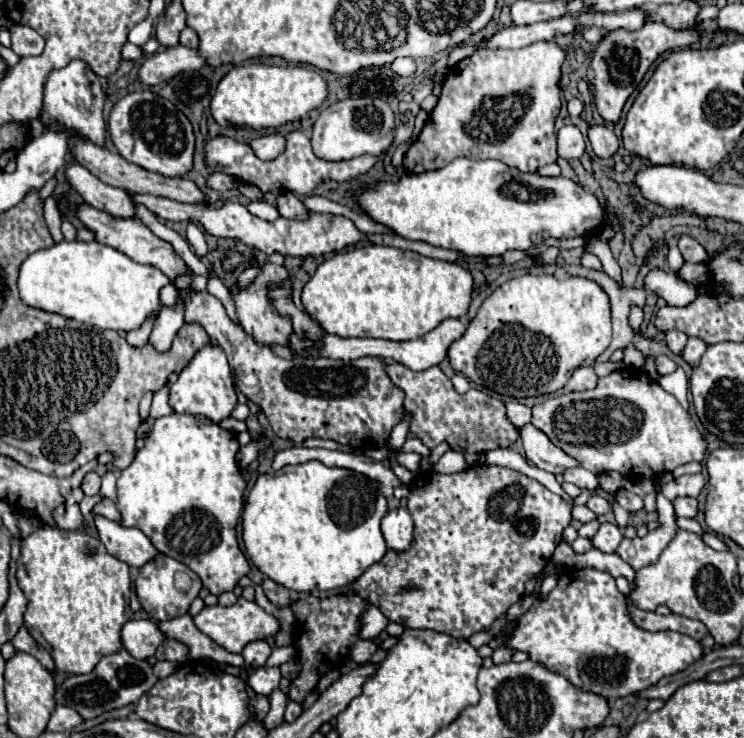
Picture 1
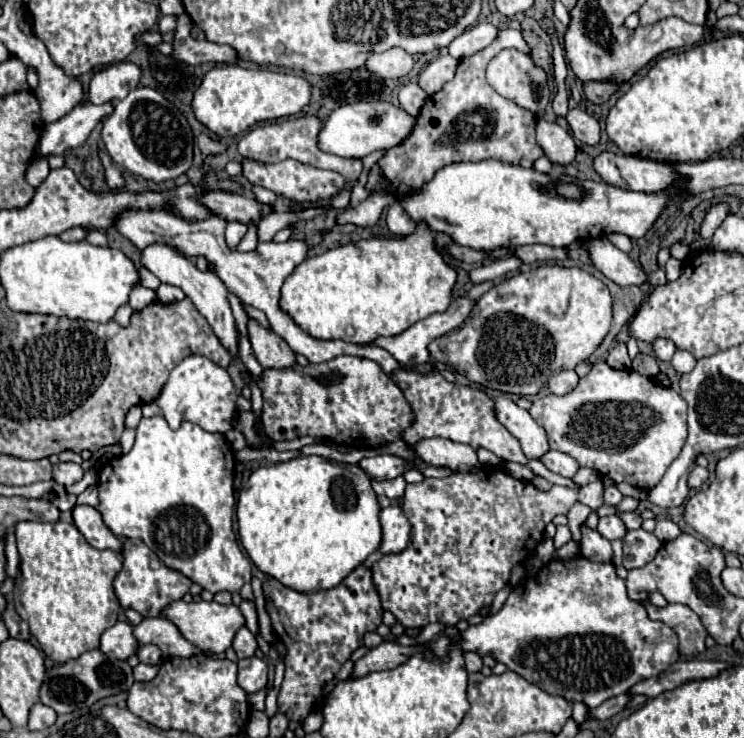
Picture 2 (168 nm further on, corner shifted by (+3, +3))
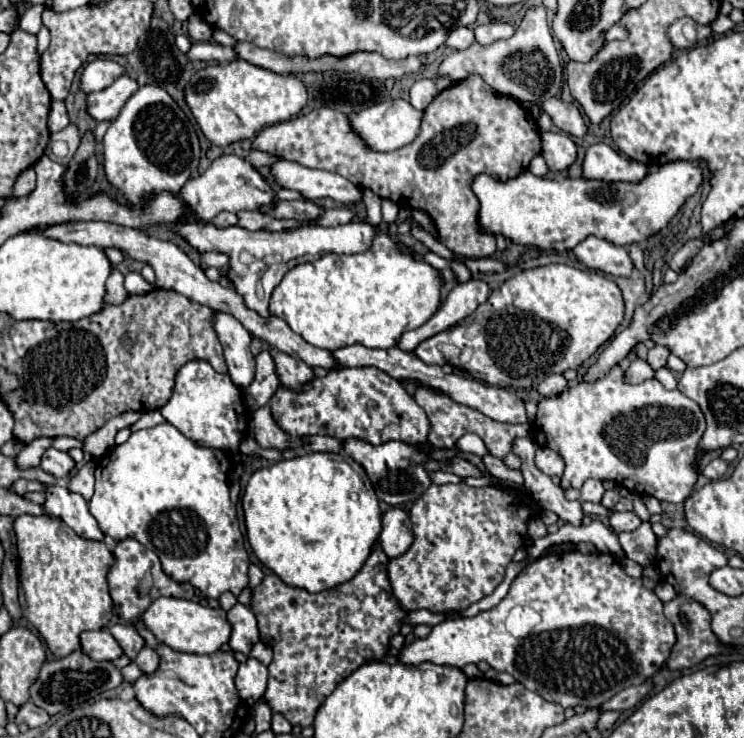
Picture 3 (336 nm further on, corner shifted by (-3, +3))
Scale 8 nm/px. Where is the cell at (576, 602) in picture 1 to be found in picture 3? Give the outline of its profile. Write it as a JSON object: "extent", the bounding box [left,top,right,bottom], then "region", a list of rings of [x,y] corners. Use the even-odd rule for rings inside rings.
{"extent":[399,551,675,709],"region":[[[567,551],[567,553],[561,553],[561,555],[545,555],[545,557],[539,557],[537,561],[533,561],[531,565],[527,565],[517,577],[515,581],[511,583],[511,589],[507,593],[507,597],[497,605],[493,607],[491,611],[483,611],[479,613],[477,617],[461,617],[461,619],[445,619],[443,623],[435,625],[433,631],[429,633],[429,637],[425,639],[415,639],[411,641],[409,645],[405,645],[401,651],[399,651],[399,661],[405,663],[405,665],[421,665],[425,661],[429,663],[435,663],[435,665],[451,665],[451,667],[465,667],[467,663],[479,663],[479,661],[487,661],[495,671],[507,671],[511,673],[519,683],[523,683],[529,691],[535,691],[539,693],[541,697],[545,697],[547,701],[553,701],[553,703],[561,703],[565,709],[567,707],[577,707],[577,705],[583,705],[583,707],[597,707],[601,705],[603,701],[609,701],[615,693],[619,693],[621,689],[625,687],[631,687],[631,685],[641,685],[645,683],[647,679],[651,679],[665,663],[667,663],[667,657],[669,653],[661,653],[659,651],[659,645],[661,643],[669,643],[673,645],[675,643],[675,629],[673,625],[667,621],[667,617],[663,615],[663,603],[661,599],[643,587],[641,579],[633,579],[629,577],[623,567],[617,563],[617,559],[609,553],[589,553],[589,555],[583,555],[579,551]],[[511,609],[519,609],[519,617],[515,617],[515,631],[509,629],[507,625],[507,615],[511,613]]]}

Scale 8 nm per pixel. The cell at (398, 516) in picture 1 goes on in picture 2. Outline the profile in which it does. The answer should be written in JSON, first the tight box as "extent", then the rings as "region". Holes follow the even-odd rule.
{"extent":[379,505,411,553],"region":[[[389,505],[381,509],[381,527],[383,527],[383,541],[379,547],[381,553],[401,553],[409,545],[411,525],[399,505]]]}

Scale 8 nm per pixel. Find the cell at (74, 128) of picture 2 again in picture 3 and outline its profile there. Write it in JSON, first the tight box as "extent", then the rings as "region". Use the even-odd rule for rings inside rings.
{"extent":[87,77,139,121],"region":[[[119,77],[111,87],[87,95],[87,113],[95,121],[113,121],[125,101],[139,89],[139,85],[129,77]]]}

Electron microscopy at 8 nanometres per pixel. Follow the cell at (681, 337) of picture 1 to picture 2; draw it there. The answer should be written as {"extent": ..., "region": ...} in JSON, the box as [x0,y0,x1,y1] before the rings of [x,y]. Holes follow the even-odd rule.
{"extent":[653,339,675,363],"region":[[[657,339],[657,341],[653,341],[653,353],[655,353],[655,357],[659,361],[669,363],[671,357],[673,357],[673,353],[675,353],[675,345],[669,339]]]}

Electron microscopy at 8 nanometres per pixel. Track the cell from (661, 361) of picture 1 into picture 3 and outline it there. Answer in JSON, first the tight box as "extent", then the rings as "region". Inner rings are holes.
{"extent":[625,357,655,385],"region":[[[637,357],[635,361],[631,361],[631,367],[625,371],[625,377],[627,377],[629,383],[637,385],[637,383],[643,383],[647,379],[653,379],[655,377],[655,371],[651,369],[651,365],[647,365],[645,359],[639,359]]]}

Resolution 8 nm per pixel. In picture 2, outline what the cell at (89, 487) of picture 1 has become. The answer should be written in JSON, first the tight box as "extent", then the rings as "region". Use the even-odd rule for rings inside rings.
{"extent":[53,461,83,485],"region":[[[59,461],[57,465],[53,465],[53,479],[61,485],[73,485],[75,481],[79,481],[83,477],[83,469],[81,465],[75,463],[63,463]]]}

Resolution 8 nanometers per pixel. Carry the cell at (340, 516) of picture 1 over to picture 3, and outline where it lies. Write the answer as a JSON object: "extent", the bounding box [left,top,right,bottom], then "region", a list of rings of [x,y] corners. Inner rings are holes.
{"extent":[241,453,381,593],"region":[[[309,453],[289,461],[283,459],[271,467],[255,471],[241,503],[245,511],[247,539],[257,559],[287,585],[307,589],[309,593],[333,589],[355,577],[381,533],[381,509],[373,487],[367,487],[343,457],[331,453]]]}

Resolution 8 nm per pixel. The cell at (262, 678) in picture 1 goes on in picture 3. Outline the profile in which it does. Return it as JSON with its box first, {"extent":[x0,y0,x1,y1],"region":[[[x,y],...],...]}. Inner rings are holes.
{"extent":[235,657,267,705],"region":[[[249,657],[247,661],[241,663],[239,673],[235,677],[235,685],[237,685],[241,699],[253,705],[255,701],[263,697],[267,689],[267,667],[261,661]]]}

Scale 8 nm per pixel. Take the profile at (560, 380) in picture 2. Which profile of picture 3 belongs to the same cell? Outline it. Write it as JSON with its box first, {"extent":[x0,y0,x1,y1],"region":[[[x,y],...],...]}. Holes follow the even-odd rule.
{"extent":[537,375,569,397],"region":[[[549,375],[549,377],[545,377],[545,379],[539,383],[537,391],[539,391],[543,397],[555,397],[555,395],[559,395],[559,393],[565,391],[567,383],[569,383],[569,381],[567,381],[563,375]]]}

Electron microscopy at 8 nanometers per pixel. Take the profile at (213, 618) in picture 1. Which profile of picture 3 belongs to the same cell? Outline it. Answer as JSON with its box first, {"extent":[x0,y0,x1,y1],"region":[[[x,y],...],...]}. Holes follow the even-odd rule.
{"extent":[141,597,231,653],"region":[[[159,597],[141,615],[141,621],[153,631],[159,643],[165,643],[171,649],[185,653],[215,653],[225,643],[229,643],[231,637],[231,623],[227,621],[227,613],[221,607],[211,609],[187,599]]]}

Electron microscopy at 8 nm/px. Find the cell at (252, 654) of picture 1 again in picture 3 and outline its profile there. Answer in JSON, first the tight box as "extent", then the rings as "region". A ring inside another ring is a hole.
{"extent":[227,603,259,655],"region":[[[237,603],[237,605],[233,605],[227,611],[227,619],[233,625],[229,647],[233,651],[239,651],[243,655],[249,655],[251,649],[253,649],[253,645],[259,641],[259,629],[257,629],[255,615],[251,613],[249,607]]]}

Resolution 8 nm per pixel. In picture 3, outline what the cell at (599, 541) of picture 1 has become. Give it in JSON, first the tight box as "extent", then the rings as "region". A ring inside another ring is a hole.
{"extent":[609,513,641,533],"region":[[[613,513],[609,517],[609,527],[615,533],[623,533],[623,531],[633,531],[641,525],[641,519],[635,513]]]}

